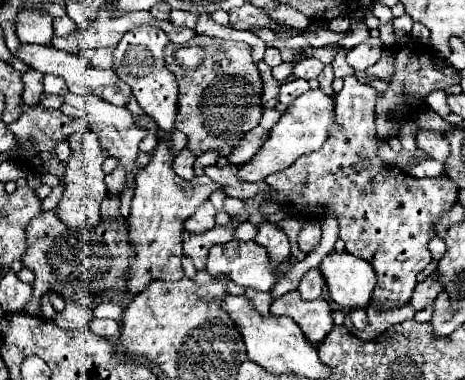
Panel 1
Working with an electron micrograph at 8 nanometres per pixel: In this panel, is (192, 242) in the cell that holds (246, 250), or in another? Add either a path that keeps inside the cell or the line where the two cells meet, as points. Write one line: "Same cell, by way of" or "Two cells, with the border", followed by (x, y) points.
Two cells, with the border (205, 269), (207, 265), (209, 250), (211, 250), (211, 248), (213, 246), (216, 246), (217, 244), (228, 243), (228, 241), (231, 241), (232, 239)

